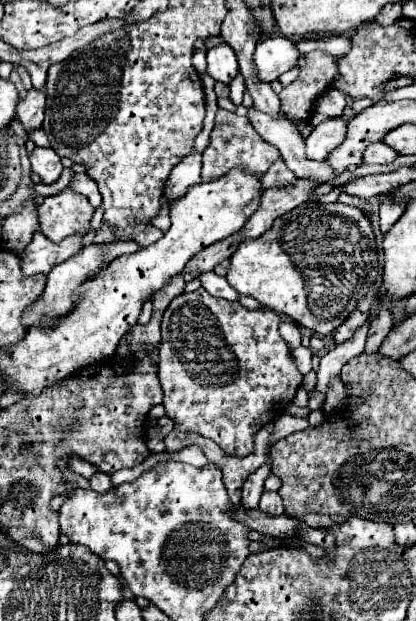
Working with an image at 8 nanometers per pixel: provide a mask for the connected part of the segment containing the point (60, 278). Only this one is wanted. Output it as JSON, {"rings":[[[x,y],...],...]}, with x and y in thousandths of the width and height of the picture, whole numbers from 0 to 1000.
{"rings":[[[221,393],[221,396],[202,399],[197,406],[188,406],[178,415],[168,415],[163,422],[135,428],[135,432],[115,441],[115,454],[111,454],[111,464],[106,464],[106,473],[96,477],[96,483],[82,486],[82,493],[72,493],[72,496],[58,502],[58,512],[53,512],[58,525],[67,528],[67,525],[82,525],[82,522],[111,522],[111,519],[125,519],[125,515],[149,512],[154,506],[163,506],[163,502],[183,493],[183,486],[188,486],[188,480],[192,480],[192,477],[188,477],[188,467],[192,467],[192,461],[202,457],[207,444],[212,444],[216,438],[226,438],[231,432],[240,432],[240,425],[245,425],[245,409],[250,409],[250,399]]]}

